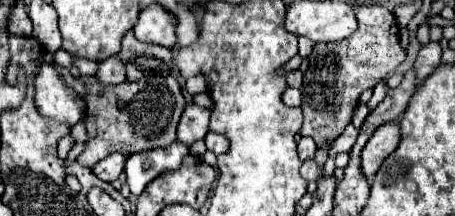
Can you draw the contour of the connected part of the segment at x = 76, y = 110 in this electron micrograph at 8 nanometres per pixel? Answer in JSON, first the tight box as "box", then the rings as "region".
{"box":[35,67,85,125],"region":[[[41,67],[35,73],[35,105],[41,115],[75,125],[85,113],[85,101],[67,87],[55,67]]]}

